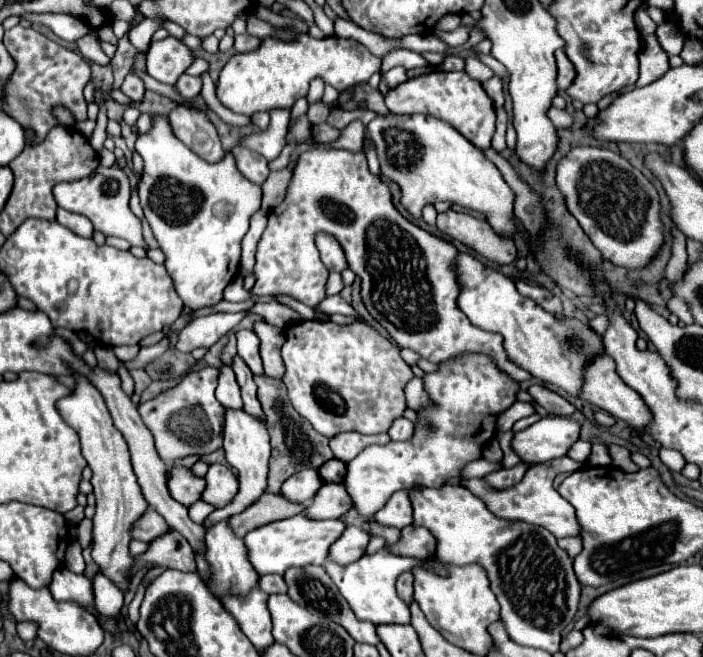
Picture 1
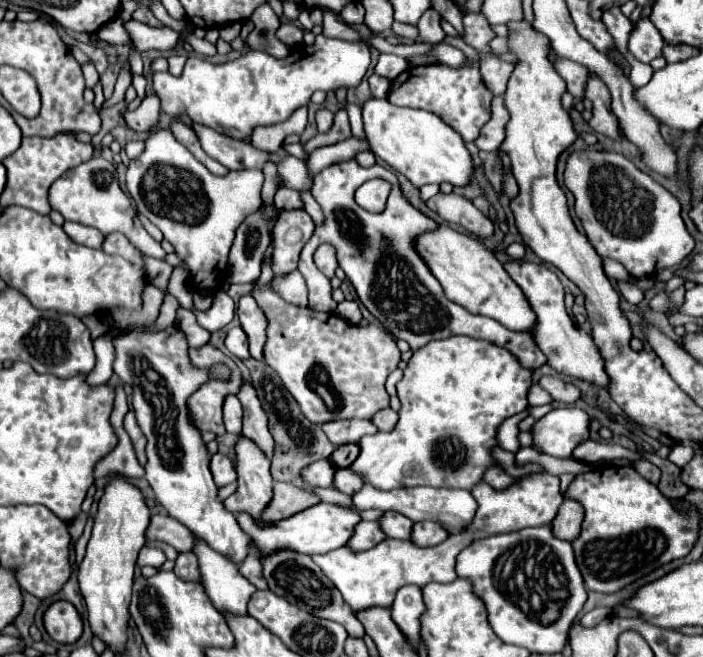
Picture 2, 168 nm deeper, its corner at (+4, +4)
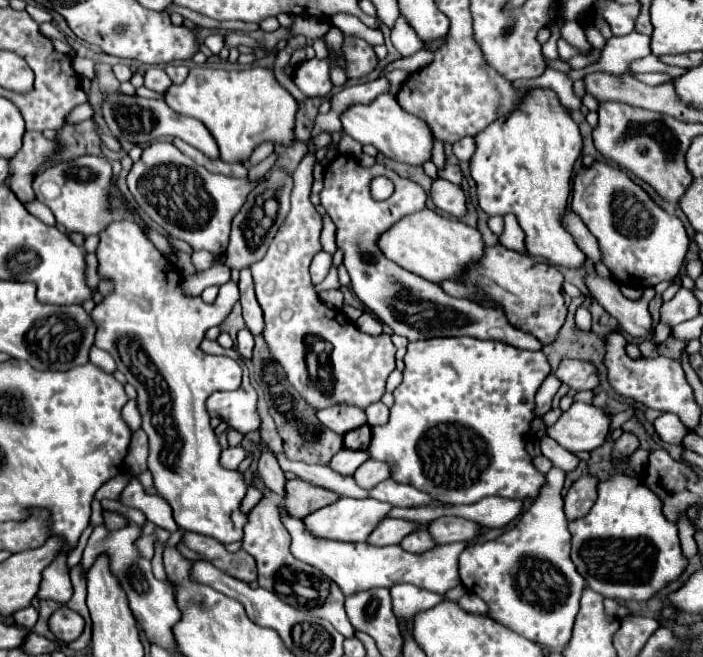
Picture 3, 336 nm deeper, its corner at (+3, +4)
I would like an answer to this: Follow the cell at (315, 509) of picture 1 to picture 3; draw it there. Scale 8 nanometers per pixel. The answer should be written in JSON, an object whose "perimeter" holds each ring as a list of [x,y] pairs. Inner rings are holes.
{"perimeter":[[[368,459],[364,465],[360,465],[356,469],[356,473],[352,475],[354,481],[364,487],[364,489],[372,489],[376,487],[380,481],[388,479],[390,477],[390,469],[386,463],[380,463],[380,461],[374,461],[374,459]]]}

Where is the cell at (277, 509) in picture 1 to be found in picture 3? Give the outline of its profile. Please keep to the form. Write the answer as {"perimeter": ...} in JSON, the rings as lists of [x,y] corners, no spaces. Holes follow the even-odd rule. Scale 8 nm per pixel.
{"perimeter":[[[294,479],[294,481],[286,481],[286,497],[284,497],[284,509],[288,515],[294,517],[306,517],[330,503],[334,503],[338,499],[336,493],[322,489],[322,487],[314,487],[302,479]]]}

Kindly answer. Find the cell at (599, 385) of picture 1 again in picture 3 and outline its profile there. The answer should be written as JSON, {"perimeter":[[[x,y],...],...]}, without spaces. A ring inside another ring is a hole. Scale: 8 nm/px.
{"perimeter":[[[494,245],[486,247],[486,253],[480,259],[480,263],[472,265],[466,271],[464,283],[444,281],[442,289],[452,297],[468,297],[468,299],[492,297],[504,307],[508,321],[516,329],[532,333],[536,339],[542,341],[542,345],[552,345],[566,321],[562,281],[564,277],[554,265],[544,265],[542,261],[536,261],[530,255],[522,255],[516,251],[508,251],[500,245]]]}

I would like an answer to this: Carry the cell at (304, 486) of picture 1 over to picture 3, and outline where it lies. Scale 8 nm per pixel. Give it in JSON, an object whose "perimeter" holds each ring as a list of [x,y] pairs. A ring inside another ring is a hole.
{"perimeter":[[[342,449],[340,453],[336,453],[336,457],[332,457],[328,467],[336,469],[336,473],[340,473],[340,475],[352,475],[366,459],[368,459],[366,451],[348,451],[348,449]]]}

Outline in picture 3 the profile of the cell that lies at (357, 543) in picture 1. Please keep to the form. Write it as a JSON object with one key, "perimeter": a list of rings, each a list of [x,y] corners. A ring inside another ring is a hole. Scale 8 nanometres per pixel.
{"perimeter":[[[384,519],[380,521],[380,525],[376,525],[376,529],[370,533],[368,543],[376,545],[376,547],[384,547],[384,545],[396,545],[402,541],[404,535],[412,533],[416,527],[422,527],[418,523],[406,521],[406,519]]]}

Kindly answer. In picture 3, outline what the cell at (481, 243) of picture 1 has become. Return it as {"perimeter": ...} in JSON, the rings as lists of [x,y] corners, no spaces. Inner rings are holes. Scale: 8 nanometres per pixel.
{"perimeter":[[[436,179],[432,183],[432,201],[438,209],[452,217],[462,217],[466,215],[466,197],[460,187],[452,185],[446,179]]]}

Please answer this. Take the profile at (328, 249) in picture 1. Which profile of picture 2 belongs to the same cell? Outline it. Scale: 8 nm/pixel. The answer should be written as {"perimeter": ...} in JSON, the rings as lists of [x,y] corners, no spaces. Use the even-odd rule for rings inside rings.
{"perimeter":[[[327,243],[319,245],[317,251],[315,251],[315,255],[313,255],[313,259],[315,259],[315,265],[319,267],[319,271],[321,271],[325,277],[331,279],[331,277],[335,275],[335,269],[337,269],[335,247],[331,247],[331,245],[327,245]]]}

